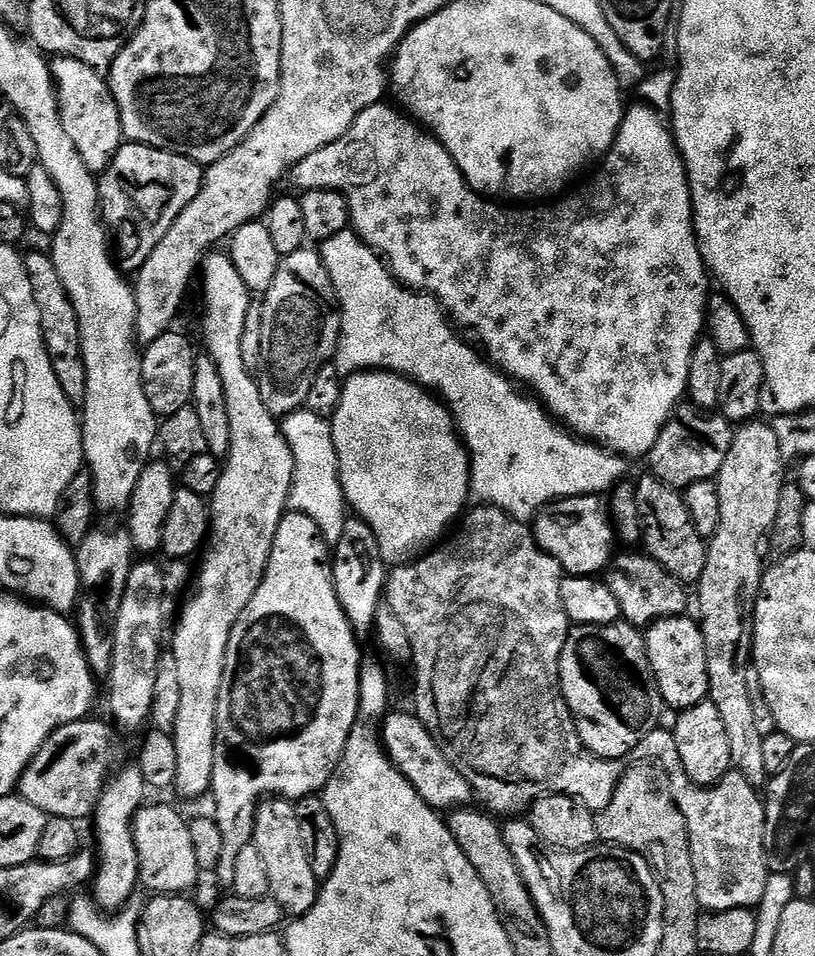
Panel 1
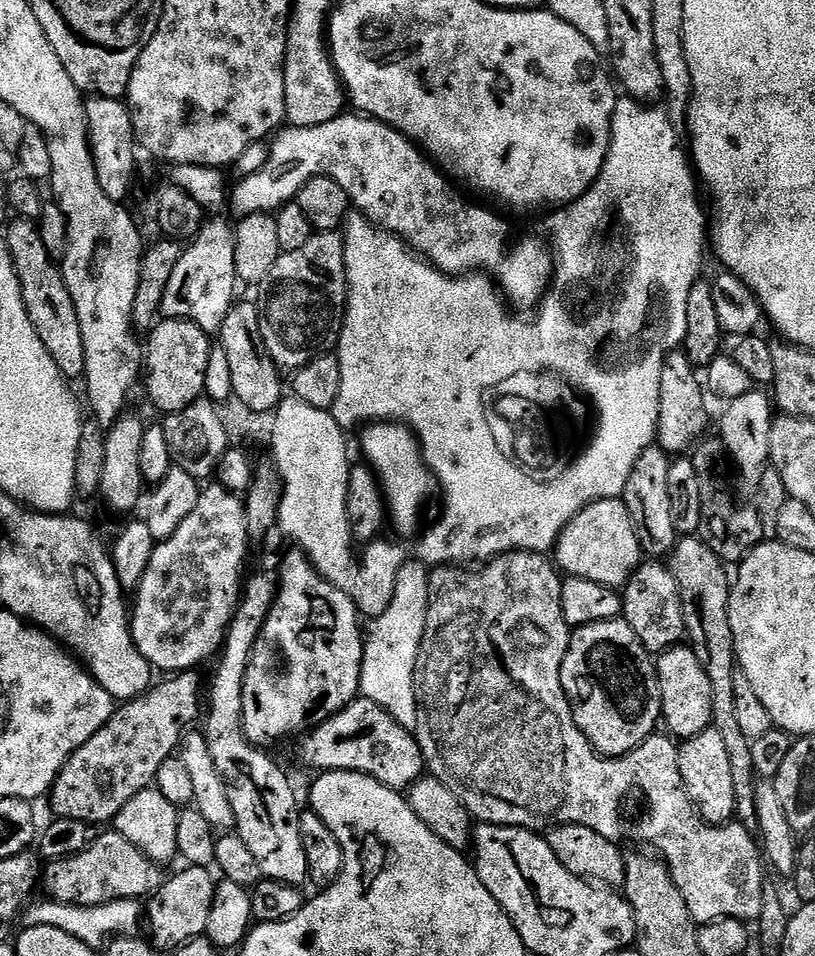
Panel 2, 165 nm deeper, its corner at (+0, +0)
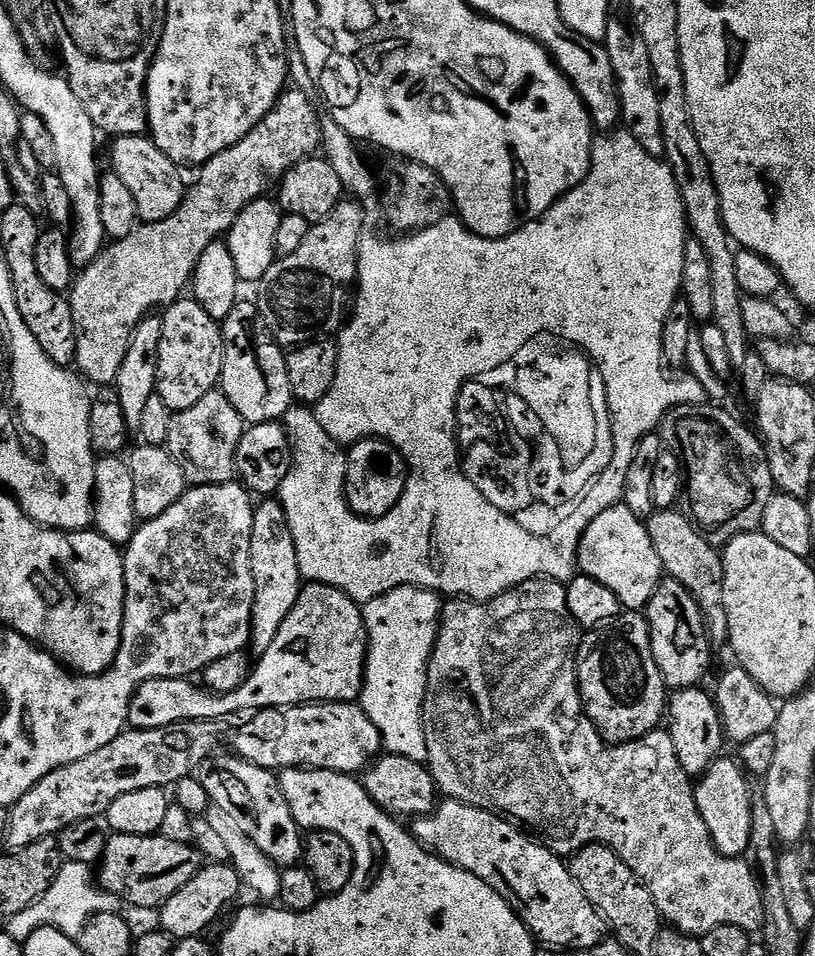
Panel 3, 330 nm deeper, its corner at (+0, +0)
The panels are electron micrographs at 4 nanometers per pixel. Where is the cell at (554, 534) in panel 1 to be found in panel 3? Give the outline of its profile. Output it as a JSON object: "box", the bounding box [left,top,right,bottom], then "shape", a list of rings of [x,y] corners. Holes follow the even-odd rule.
{"box":[578,502,665,610],"shape":[[[623,502],[602,510],[602,514],[590,522],[580,540],[578,568],[583,575],[602,582],[606,590],[614,590],[624,610],[647,609],[650,598],[654,598],[665,575],[663,562],[650,538],[647,523],[635,516]]]}

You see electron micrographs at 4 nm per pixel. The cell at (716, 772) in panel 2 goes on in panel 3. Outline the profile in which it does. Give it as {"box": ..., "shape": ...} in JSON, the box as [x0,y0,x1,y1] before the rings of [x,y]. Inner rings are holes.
{"box":[695,758,752,858],"shape":[[[721,758],[708,768],[708,771],[695,785],[696,805],[710,830],[714,846],[723,856],[740,858],[750,849],[752,829],[752,789],[749,777],[735,759]],[[733,760],[733,761],[732,761]]]}

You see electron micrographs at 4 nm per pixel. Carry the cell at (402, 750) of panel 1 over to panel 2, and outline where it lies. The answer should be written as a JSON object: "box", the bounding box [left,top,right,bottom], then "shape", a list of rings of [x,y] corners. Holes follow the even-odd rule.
{"box":[300,698,426,790],"shape":[[[357,698],[334,714],[325,724],[311,729],[309,736],[300,744],[300,760],[308,768],[316,768],[320,772],[361,772],[388,788],[407,790],[425,775],[426,765],[420,744],[409,729],[399,724],[386,710],[382,710],[374,702]]]}

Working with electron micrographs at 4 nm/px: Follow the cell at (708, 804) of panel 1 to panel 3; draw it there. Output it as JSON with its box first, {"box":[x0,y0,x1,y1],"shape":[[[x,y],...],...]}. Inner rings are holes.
{"box":[424,580,764,938],"shape":[[[531,580],[493,600],[481,602],[452,598],[443,605],[440,634],[436,639],[436,649],[432,652],[432,661],[428,664],[428,693],[424,699],[424,733],[428,746],[426,767],[432,773],[437,789],[447,799],[461,800],[463,804],[504,817],[508,823],[515,824],[527,835],[543,842],[555,856],[571,858],[591,844],[605,844],[612,848],[650,890],[661,917],[667,923],[669,920],[672,923],[669,925],[683,935],[699,938],[714,930],[714,926],[727,924],[738,926],[750,934],[759,933],[764,926],[764,903],[757,873],[747,859],[723,856],[714,846],[710,830],[706,830],[706,822],[702,822],[702,814],[696,805],[693,781],[682,770],[682,762],[678,762],[678,750],[672,741],[671,731],[649,732],[642,740],[613,746],[592,725],[592,719],[584,711],[584,699],[580,696],[578,683],[578,653],[582,648],[580,635],[582,629],[570,614],[567,587],[558,580]]]}

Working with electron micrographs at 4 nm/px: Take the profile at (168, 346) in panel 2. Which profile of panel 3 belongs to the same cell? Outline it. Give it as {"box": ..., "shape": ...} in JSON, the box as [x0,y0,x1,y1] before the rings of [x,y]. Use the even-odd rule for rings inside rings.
{"box":[156,298,224,414],"shape":[[[181,298],[175,304],[168,305],[162,319],[162,346],[158,346],[156,395],[160,396],[170,412],[175,414],[190,410],[190,406],[206,398],[206,394],[217,391],[224,365],[224,329],[221,321],[208,314],[195,298]]]}

